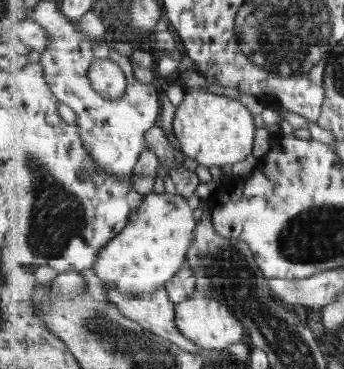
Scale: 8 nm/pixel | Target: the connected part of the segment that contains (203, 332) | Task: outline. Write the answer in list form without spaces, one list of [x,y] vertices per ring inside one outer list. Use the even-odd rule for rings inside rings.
[[[194,295],[185,302],[176,303],[176,319],[178,329],[189,340],[203,348],[224,351],[231,344],[247,341],[247,328],[236,317],[228,306],[218,300],[202,295]]]

